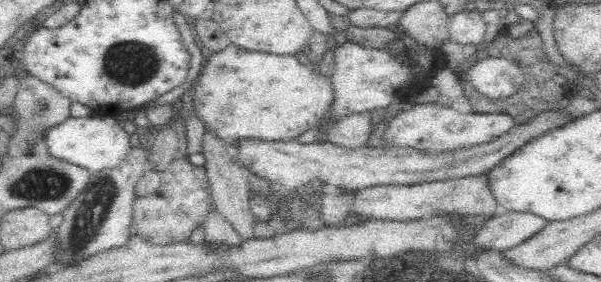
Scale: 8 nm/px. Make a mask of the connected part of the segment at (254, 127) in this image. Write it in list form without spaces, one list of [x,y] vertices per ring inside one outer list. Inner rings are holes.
[[[230,43],[225,49],[214,52],[207,64],[203,65],[192,99],[204,127],[208,127],[226,145],[230,145],[247,138],[269,141],[297,139],[327,115],[334,101],[334,89],[331,76],[315,73],[315,70],[299,62],[296,54],[275,55],[247,51]]]

